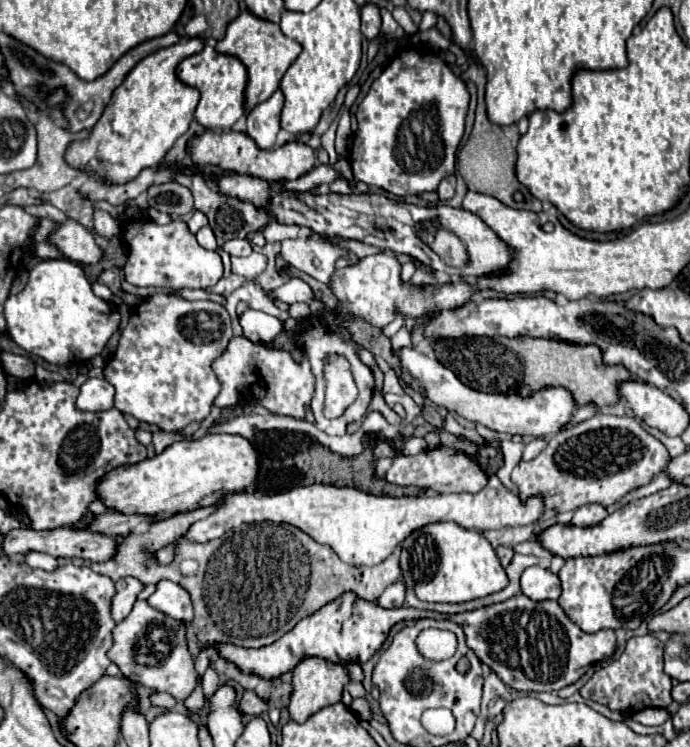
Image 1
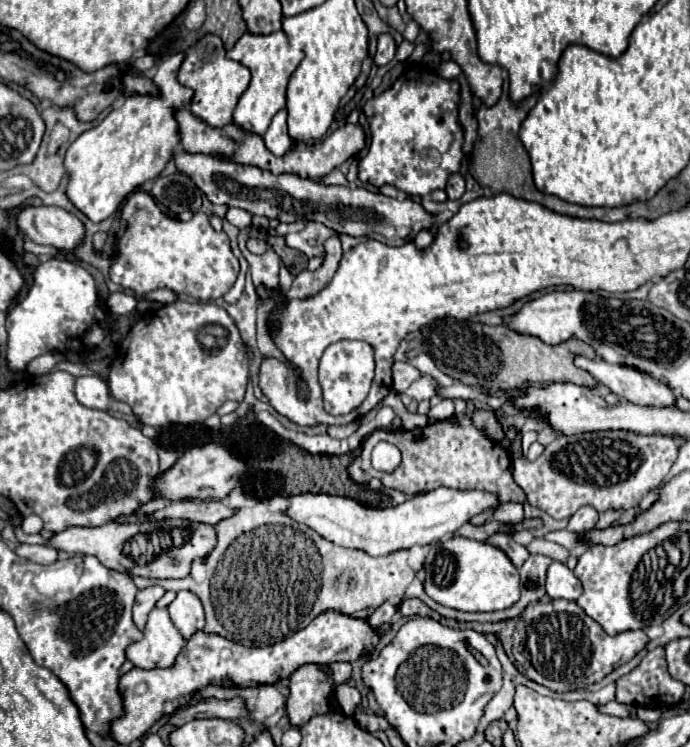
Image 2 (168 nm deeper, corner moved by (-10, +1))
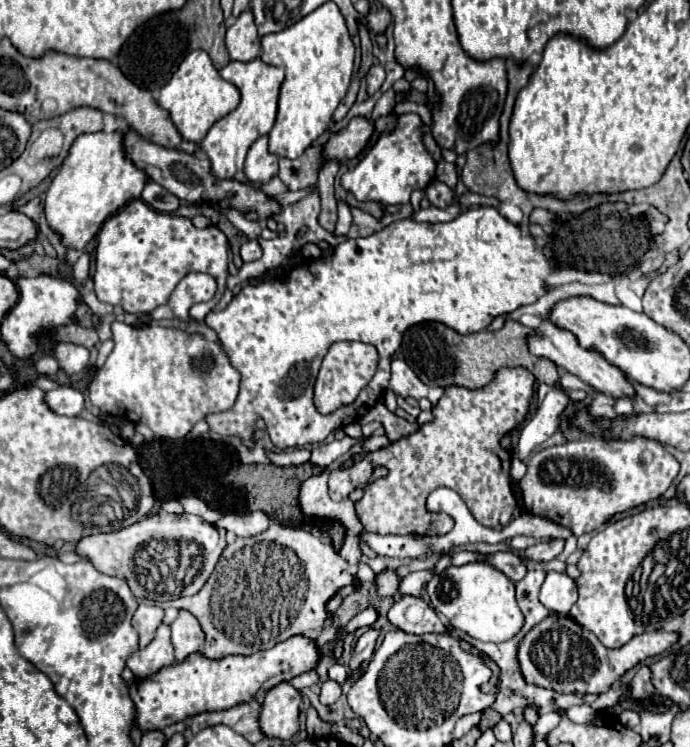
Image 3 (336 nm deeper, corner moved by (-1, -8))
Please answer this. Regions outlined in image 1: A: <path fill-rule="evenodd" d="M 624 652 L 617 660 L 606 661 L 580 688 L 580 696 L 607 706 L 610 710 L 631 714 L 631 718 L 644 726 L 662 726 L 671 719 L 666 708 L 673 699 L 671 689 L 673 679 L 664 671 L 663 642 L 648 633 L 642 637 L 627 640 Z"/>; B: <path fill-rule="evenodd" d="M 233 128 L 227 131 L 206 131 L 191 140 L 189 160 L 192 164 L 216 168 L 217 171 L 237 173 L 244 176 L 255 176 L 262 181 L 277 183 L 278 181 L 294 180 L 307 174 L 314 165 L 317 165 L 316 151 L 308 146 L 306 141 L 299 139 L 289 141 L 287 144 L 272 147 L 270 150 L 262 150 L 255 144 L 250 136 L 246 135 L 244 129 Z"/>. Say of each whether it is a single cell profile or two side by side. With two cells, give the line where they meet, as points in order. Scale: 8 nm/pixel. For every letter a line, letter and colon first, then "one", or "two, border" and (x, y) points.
A: two, border (665, 709), (663, 707), (645, 707), (631, 715)
B: one

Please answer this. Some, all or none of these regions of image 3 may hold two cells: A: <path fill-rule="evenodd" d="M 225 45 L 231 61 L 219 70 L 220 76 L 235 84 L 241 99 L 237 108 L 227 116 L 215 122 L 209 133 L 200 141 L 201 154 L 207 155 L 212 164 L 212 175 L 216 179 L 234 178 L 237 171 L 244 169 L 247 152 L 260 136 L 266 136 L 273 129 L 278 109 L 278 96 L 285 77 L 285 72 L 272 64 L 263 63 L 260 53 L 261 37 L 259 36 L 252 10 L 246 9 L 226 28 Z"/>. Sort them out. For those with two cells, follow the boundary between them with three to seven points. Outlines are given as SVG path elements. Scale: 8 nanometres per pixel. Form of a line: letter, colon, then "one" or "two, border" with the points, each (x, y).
A: two, border (259, 57), (245, 62), (236, 59), (231, 61)

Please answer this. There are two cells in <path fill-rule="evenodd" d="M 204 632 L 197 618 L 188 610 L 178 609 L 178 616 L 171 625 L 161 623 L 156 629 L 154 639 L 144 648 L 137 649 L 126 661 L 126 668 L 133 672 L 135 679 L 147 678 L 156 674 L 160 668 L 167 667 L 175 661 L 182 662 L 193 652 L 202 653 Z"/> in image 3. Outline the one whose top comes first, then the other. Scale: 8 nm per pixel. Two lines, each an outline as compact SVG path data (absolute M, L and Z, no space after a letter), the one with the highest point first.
M178 609L178 616L170 625L170 632L176 661L186 660L193 652L202 653L204 632L197 618L188 610Z
M161 623L151 643L129 656L126 668L133 672L135 679L143 679L156 674L160 668L167 667L175 661L170 625Z

